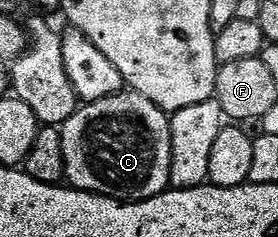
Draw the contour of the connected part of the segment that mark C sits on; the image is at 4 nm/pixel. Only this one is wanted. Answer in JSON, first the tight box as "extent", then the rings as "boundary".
{"extent":[61,91,172,203],"boundary":[[[123,91],[91,105],[83,104],[61,131],[65,180],[73,188],[127,203],[147,201],[167,192],[172,167],[170,117],[144,95]]]}

